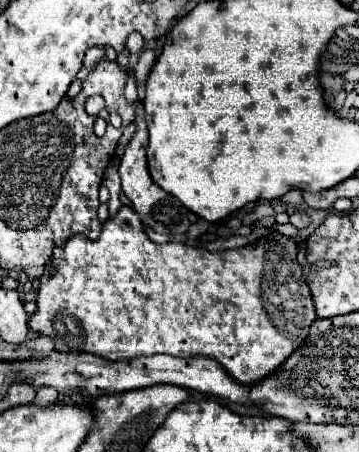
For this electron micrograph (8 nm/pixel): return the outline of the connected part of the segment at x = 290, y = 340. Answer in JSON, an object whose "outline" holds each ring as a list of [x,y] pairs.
{"outline":[[[122,206],[114,216],[110,216],[104,222],[104,230],[98,240],[90,240],[88,236],[78,234],[78,236],[68,238],[62,246],[54,246],[52,266],[40,278],[38,310],[30,318],[30,326],[34,332],[54,338],[56,350],[60,350],[60,352],[88,352],[88,354],[102,356],[106,360],[124,360],[124,358],[138,358],[138,356],[152,356],[152,354],[170,354],[170,356],[180,356],[180,358],[206,354],[206,356],[218,360],[234,380],[250,384],[254,380],[262,380],[262,376],[266,376],[274,368],[278,368],[278,364],[282,360],[286,360],[286,356],[290,356],[290,352],[294,352],[294,348],[298,348],[298,344],[302,344],[306,340],[310,324],[316,318],[314,300],[312,300],[310,288],[306,286],[306,280],[302,276],[302,266],[298,264],[296,256],[298,256],[298,244],[294,242],[294,238],[284,236],[276,230],[272,230],[268,236],[262,236],[260,240],[256,240],[254,246],[246,244],[242,248],[232,248],[232,250],[224,250],[224,252],[210,252],[210,250],[202,250],[202,248],[194,248],[194,246],[184,246],[180,242],[156,244],[146,236],[138,214],[132,208]]]}

